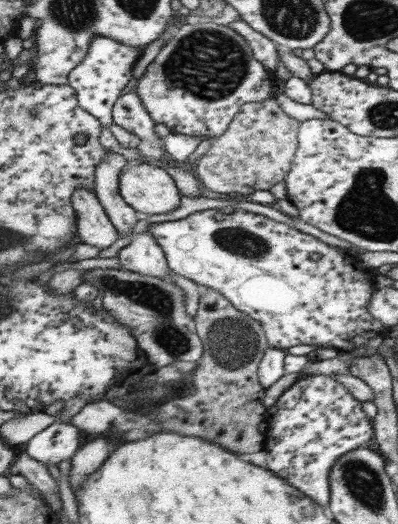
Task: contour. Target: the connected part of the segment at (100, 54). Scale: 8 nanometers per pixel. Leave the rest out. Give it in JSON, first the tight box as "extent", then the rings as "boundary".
{"extent":[69,35,142,128],"boundary":[[[96,35],[90,43],[85,59],[69,74],[69,85],[78,91],[78,100],[86,109],[99,118],[105,128],[114,124],[113,108],[123,95],[125,87],[133,79],[133,67],[141,57],[142,50],[118,41]]]}

